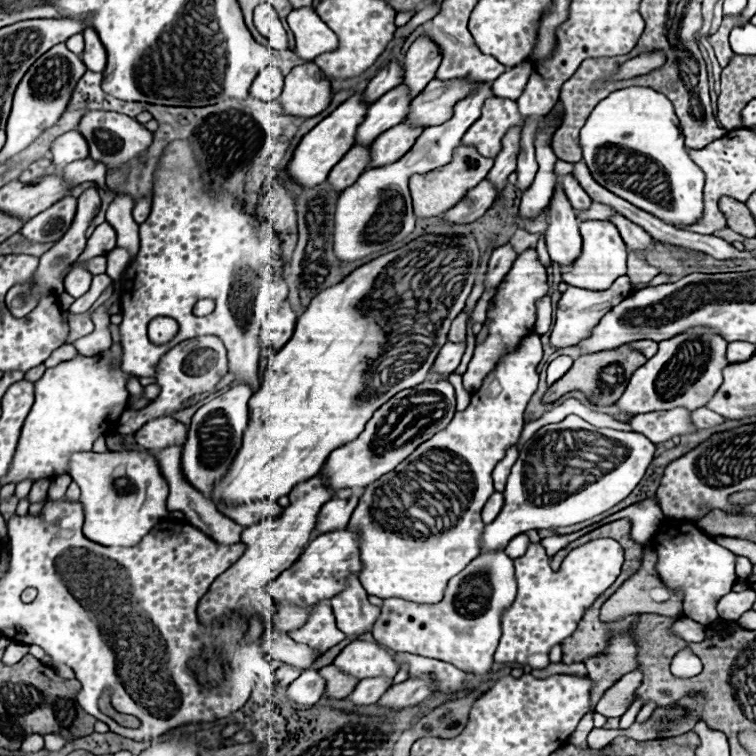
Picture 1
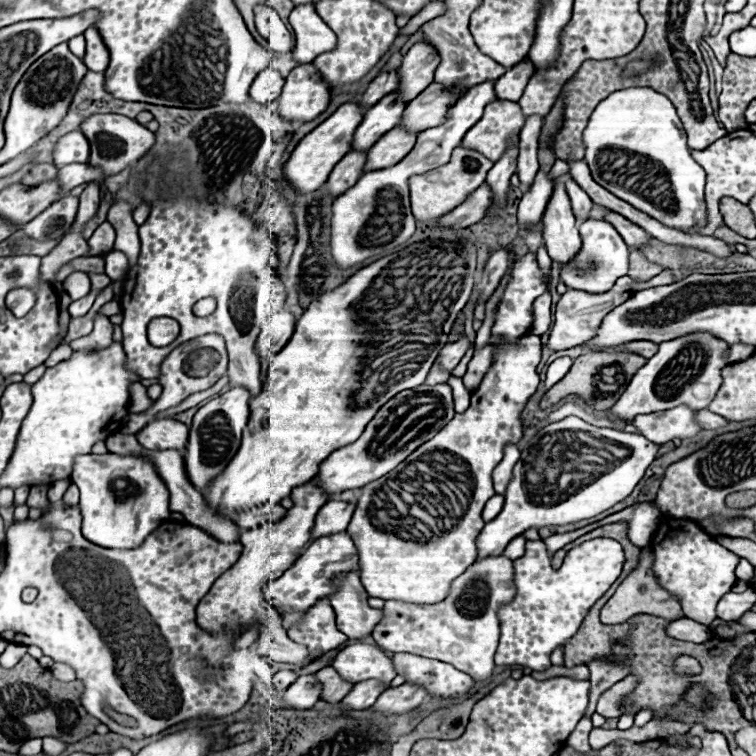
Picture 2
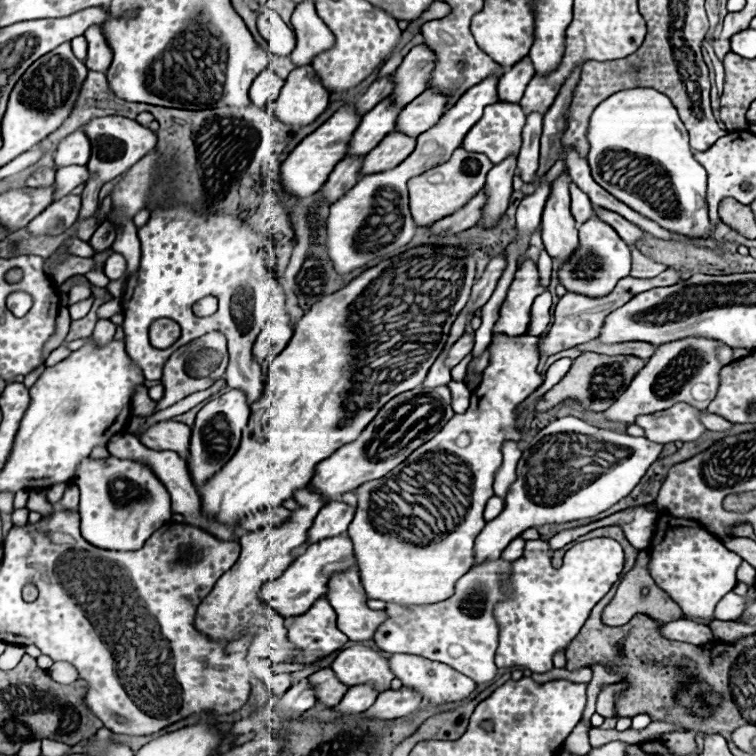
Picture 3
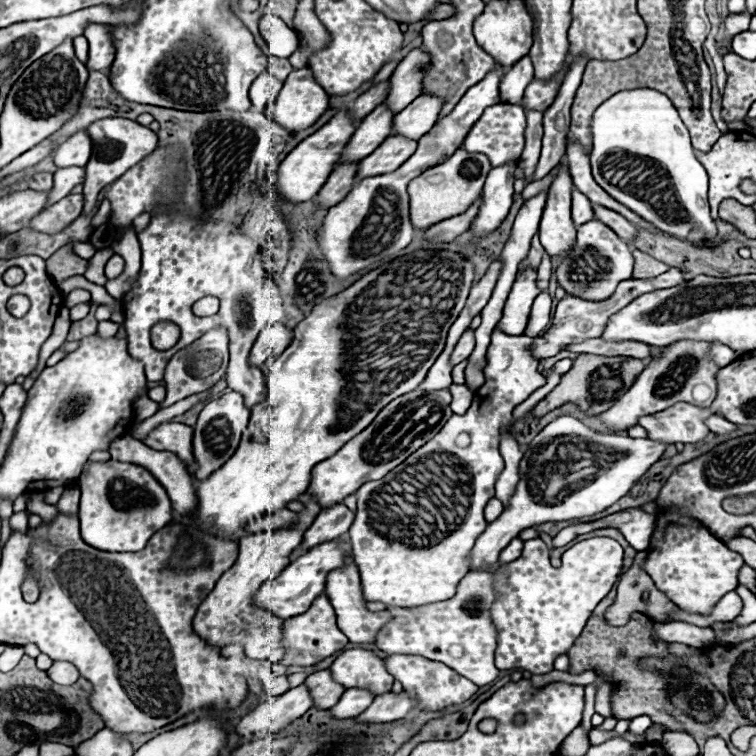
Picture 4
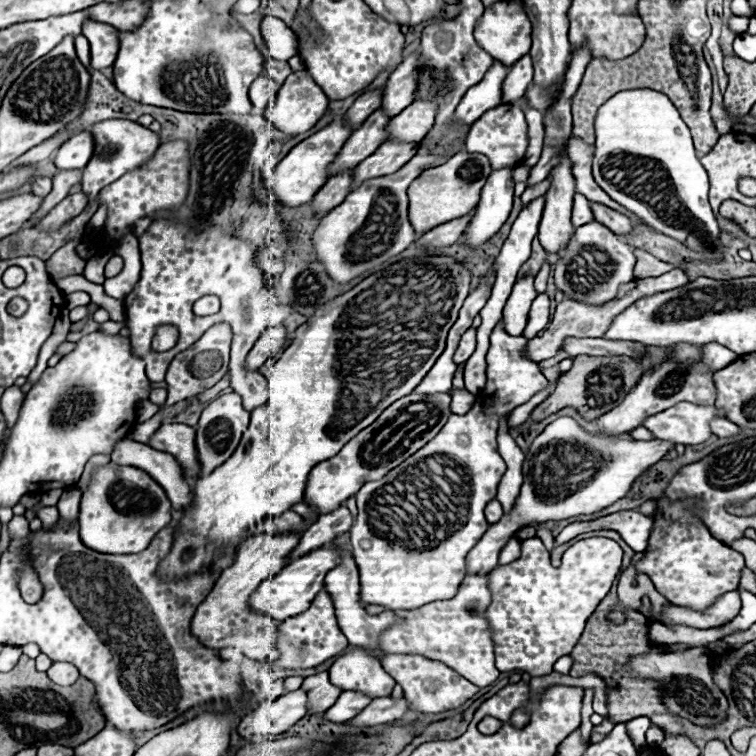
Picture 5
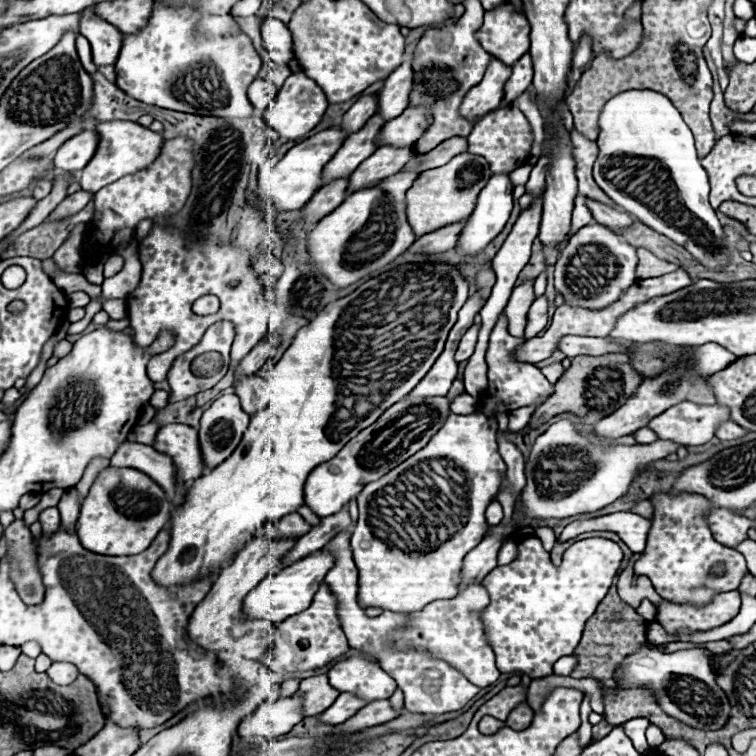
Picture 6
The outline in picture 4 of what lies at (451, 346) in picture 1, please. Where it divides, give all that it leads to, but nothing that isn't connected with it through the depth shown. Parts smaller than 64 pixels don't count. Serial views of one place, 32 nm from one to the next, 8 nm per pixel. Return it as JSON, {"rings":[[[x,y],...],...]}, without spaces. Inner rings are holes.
{"rings":[[[466,330],[466,332],[462,334],[462,338],[458,340],[456,348],[452,350],[450,364],[452,364],[452,366],[460,364],[462,360],[466,360],[466,358],[472,354],[472,350],[474,350],[474,330]]]}

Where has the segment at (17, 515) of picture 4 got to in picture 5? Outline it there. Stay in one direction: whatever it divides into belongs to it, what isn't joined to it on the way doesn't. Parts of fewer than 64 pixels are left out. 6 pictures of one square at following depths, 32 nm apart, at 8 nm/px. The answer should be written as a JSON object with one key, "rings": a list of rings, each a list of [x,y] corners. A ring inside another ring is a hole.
{"rings":[[[24,514],[14,516],[14,518],[8,522],[8,530],[10,530],[10,538],[28,538],[30,528],[28,528],[26,516],[24,516]]]}

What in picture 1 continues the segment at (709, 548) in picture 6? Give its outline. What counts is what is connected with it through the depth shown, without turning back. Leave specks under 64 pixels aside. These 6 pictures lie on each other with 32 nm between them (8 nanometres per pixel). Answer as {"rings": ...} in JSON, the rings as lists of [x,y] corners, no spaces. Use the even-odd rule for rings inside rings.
{"rings":[[[664,520],[662,528],[652,538],[652,546],[658,552],[656,570],[666,586],[684,592],[684,616],[704,626],[718,620],[716,602],[724,594],[732,592],[738,576],[734,572],[734,554],[716,542],[712,542],[694,522],[690,520]]]}

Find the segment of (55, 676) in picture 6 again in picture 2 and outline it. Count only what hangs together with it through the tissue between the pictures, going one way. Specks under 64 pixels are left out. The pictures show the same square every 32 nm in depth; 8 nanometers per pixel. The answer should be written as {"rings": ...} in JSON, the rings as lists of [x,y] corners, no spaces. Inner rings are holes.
{"rings":[[[54,664],[50,670],[52,670],[52,674],[54,674],[58,680],[62,680],[62,682],[70,682],[70,680],[76,678],[76,676],[74,676],[74,670],[72,670],[70,666],[66,666],[66,664]]]}

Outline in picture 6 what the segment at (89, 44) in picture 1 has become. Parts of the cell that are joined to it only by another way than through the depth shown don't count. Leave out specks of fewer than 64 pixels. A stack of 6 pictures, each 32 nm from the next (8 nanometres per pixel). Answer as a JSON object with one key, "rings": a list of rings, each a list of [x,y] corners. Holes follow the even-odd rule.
{"rings":[[[86,8],[80,22],[80,34],[90,40],[92,62],[96,68],[114,64],[122,46],[122,32],[112,24],[96,18],[92,8]]]}

